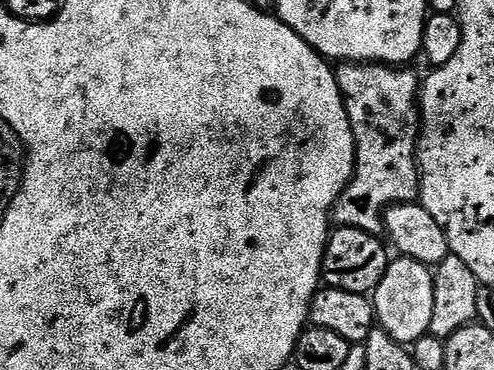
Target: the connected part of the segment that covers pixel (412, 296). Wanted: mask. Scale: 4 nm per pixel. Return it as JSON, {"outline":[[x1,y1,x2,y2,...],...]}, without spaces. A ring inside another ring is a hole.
{"outline":[[397,256,389,262,386,275,373,291,372,300,379,328,394,341,411,346,430,333,434,311,433,272,413,257]]}

